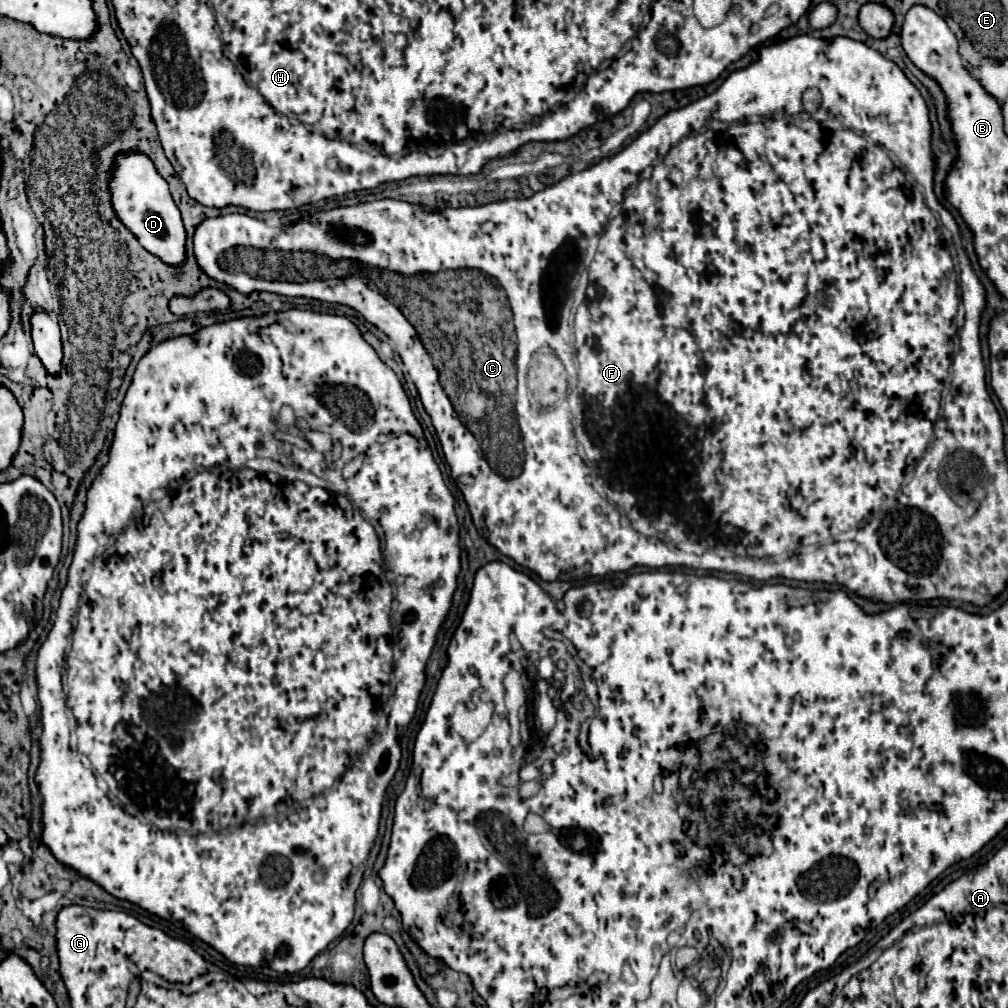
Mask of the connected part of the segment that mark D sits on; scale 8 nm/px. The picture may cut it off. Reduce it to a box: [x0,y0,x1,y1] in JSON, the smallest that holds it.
[111,152,185,264]

